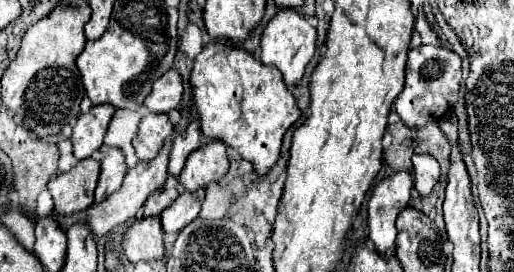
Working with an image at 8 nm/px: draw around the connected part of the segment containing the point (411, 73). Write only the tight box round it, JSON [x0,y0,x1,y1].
[394,45,462,127]

